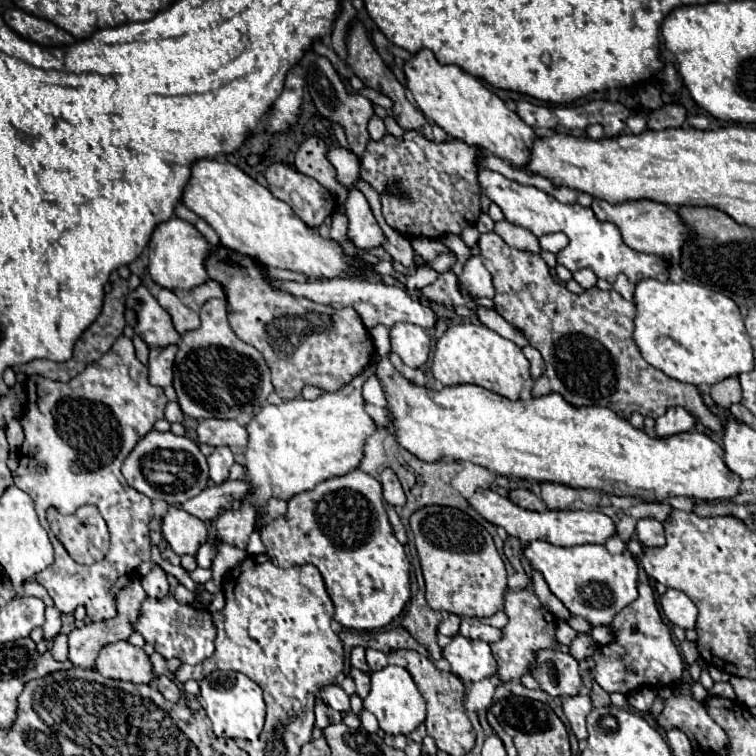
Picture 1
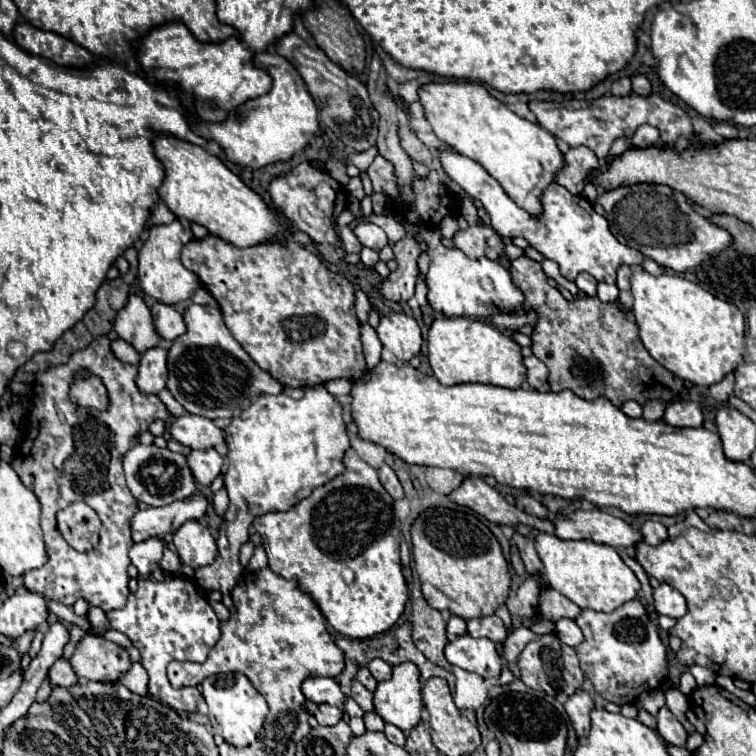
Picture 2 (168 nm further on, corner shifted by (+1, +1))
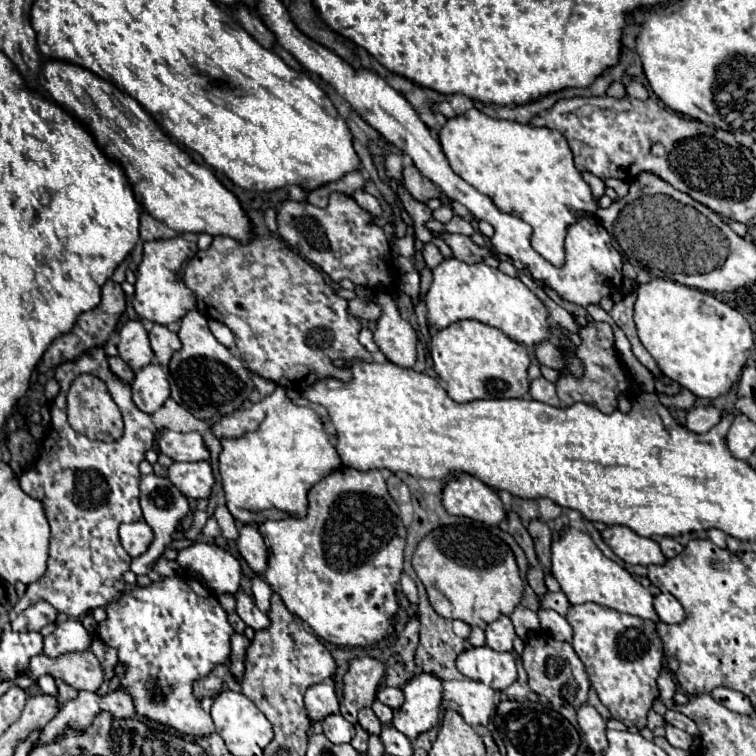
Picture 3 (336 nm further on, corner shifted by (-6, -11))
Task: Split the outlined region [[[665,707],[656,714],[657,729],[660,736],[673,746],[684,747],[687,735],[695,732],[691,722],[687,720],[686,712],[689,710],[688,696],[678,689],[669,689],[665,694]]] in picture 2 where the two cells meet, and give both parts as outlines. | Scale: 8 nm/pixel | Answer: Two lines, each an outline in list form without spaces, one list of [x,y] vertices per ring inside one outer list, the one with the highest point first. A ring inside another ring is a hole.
[[[671,688],[666,692],[665,699],[665,707],[683,724],[683,728],[687,730],[687,734],[689,735],[691,732],[695,732],[694,726],[687,720],[686,716],[686,712],[689,710],[688,696],[681,693],[679,689]]]
[[[661,707],[659,713],[656,714],[657,729],[660,736],[666,742],[673,744],[673,746],[684,747],[687,740],[687,730],[683,728],[683,724],[675,718],[667,707]]]

